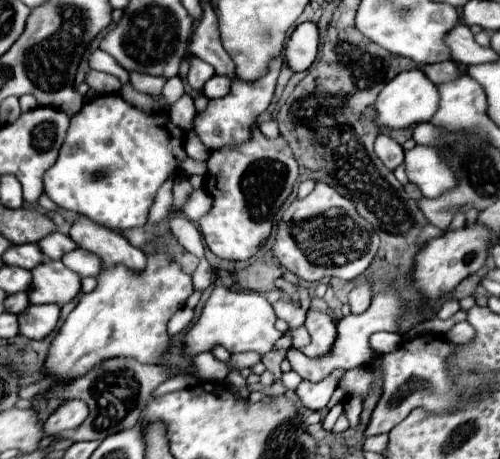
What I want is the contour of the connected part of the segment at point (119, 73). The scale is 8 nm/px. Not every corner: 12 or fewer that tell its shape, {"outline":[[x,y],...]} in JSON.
{"outline":[[102,49],[88,57],[90,69],[116,75],[122,85],[128,83],[128,71]]}

